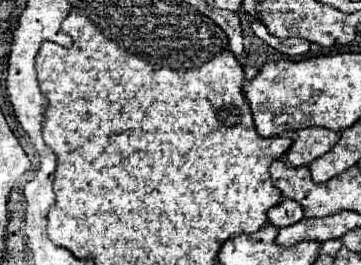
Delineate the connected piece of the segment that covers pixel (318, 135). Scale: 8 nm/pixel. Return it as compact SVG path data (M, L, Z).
M304 128L304 130L298 130L296 134L298 134L298 138L294 140L292 148L286 152L286 164L292 166L292 168L308 166L312 160L316 160L322 154L326 154L328 150L332 150L336 146L336 142L338 142L338 132L328 130L328 128Z

